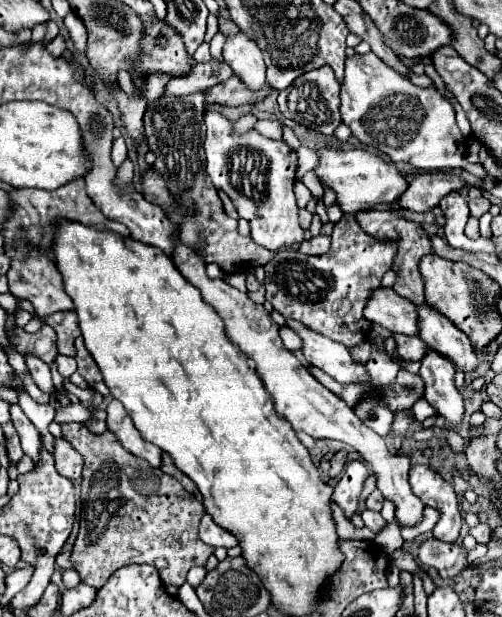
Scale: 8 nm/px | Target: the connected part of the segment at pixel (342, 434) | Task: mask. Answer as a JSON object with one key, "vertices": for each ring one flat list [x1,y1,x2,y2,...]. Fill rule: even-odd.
{"vertices":[[179,243,179,249,175,249,173,263,179,269,179,273,195,285,203,299,219,313,219,317,227,325,227,335,257,363,257,373,261,381,265,383,267,391,275,399,275,407,279,415,283,415,295,431,303,431,311,435,313,439,337,439,347,445,351,445,359,457,371,465,373,475,377,477,377,489,383,493,383,497,391,499,397,507,397,521,401,525,415,525,423,517,423,503,413,495,409,487,409,467,411,467,411,453,395,453,391,455,385,441,371,431,367,425,361,423,361,419,355,415,355,411,337,395,333,395,329,389,325,389,309,371,301,365,301,361,283,347,283,341,279,337,279,325,271,319,271,315,263,309,263,305,253,303,247,293,241,293,227,285,223,279,209,279,205,275,205,263,195,253,195,249,185,247]]}

